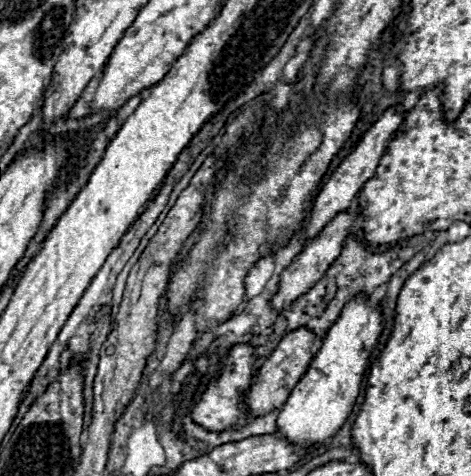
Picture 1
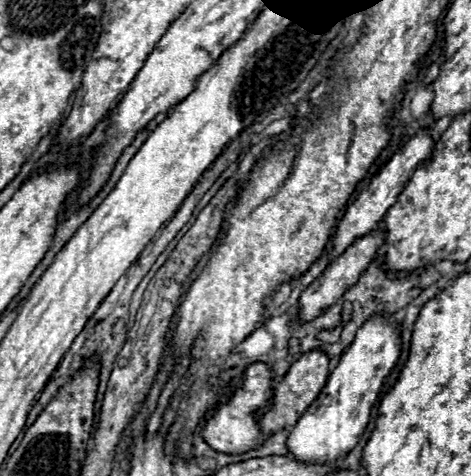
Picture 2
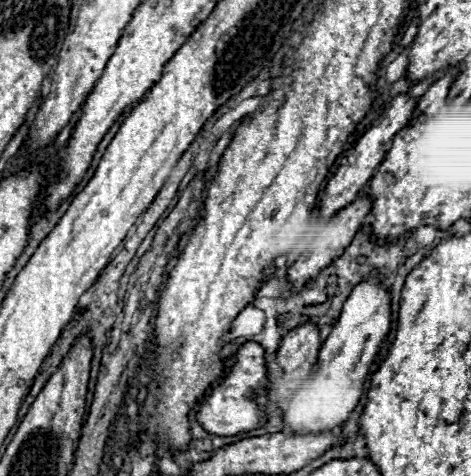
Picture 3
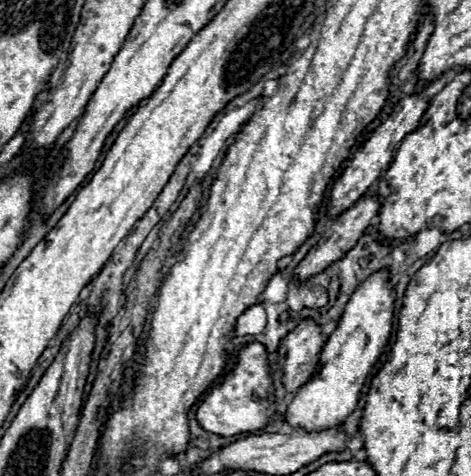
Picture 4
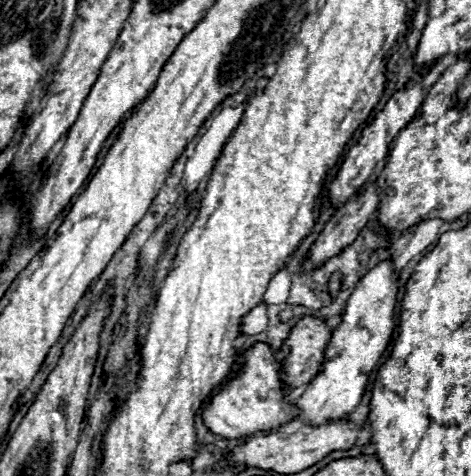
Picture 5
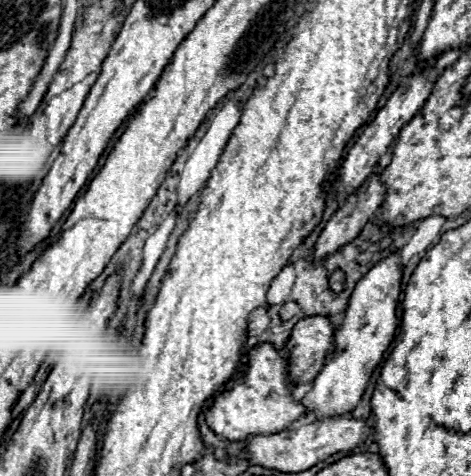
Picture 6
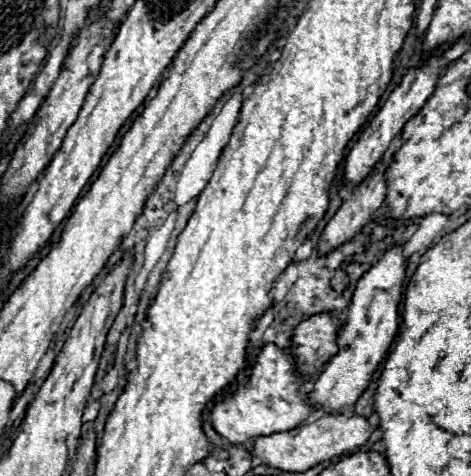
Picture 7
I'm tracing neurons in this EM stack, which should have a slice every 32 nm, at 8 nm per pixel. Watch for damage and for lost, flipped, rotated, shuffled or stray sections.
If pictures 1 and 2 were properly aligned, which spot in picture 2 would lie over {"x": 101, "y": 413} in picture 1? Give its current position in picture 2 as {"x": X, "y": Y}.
{"x": 109, "y": 425}

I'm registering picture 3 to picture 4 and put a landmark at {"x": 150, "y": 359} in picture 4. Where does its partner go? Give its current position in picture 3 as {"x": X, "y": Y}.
{"x": 152, "y": 363}

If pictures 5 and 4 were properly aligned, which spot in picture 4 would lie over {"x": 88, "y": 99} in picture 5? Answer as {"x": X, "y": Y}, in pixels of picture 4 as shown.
{"x": 95, "y": 93}

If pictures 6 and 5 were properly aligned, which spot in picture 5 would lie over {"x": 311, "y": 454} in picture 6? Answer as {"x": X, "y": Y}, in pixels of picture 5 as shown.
{"x": 311, "y": 454}

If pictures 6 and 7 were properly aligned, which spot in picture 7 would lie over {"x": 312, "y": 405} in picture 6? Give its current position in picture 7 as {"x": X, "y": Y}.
{"x": 312, "y": 405}

